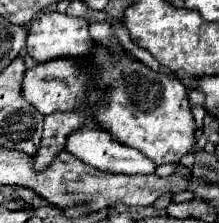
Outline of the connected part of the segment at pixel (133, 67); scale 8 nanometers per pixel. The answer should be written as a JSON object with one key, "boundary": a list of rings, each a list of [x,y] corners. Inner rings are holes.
{"boundary":[[[96,44],[92,52],[82,58],[74,60],[64,56],[26,70],[22,84],[26,100],[32,102],[40,114],[86,114],[120,144],[138,148],[156,164],[176,164],[186,152],[194,150],[196,126],[186,86],[178,78],[154,72],[130,52],[114,52],[104,44]],[[94,90],[100,94],[100,100],[90,104],[88,94]]]}

